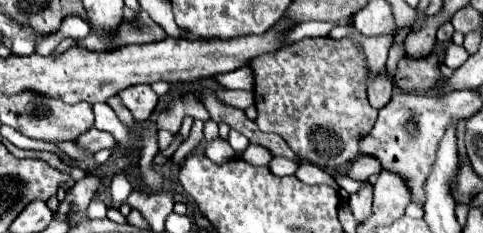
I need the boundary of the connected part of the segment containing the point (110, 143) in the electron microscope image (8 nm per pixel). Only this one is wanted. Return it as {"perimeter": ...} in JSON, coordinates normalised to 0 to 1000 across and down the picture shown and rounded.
{"perimeter":[[[186,549],[186,567],[170,575],[157,609],[161,609],[166,635],[178,635],[186,652],[203,652],[211,635],[240,635],[236,584],[228,567],[211,567],[211,558],[199,558],[199,549]]]}

